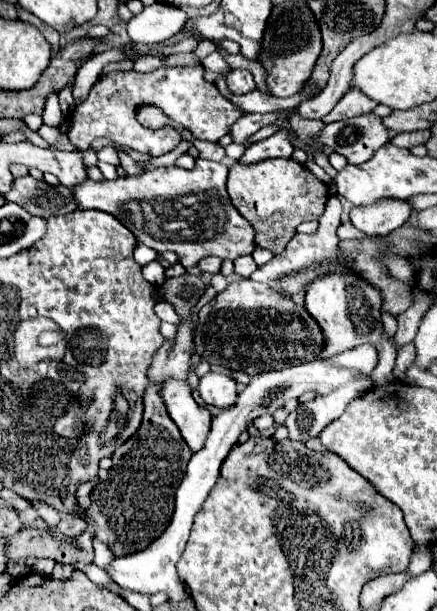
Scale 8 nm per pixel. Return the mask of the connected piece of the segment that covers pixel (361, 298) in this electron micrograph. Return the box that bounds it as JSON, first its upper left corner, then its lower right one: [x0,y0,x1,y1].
[306,266,396,384]

